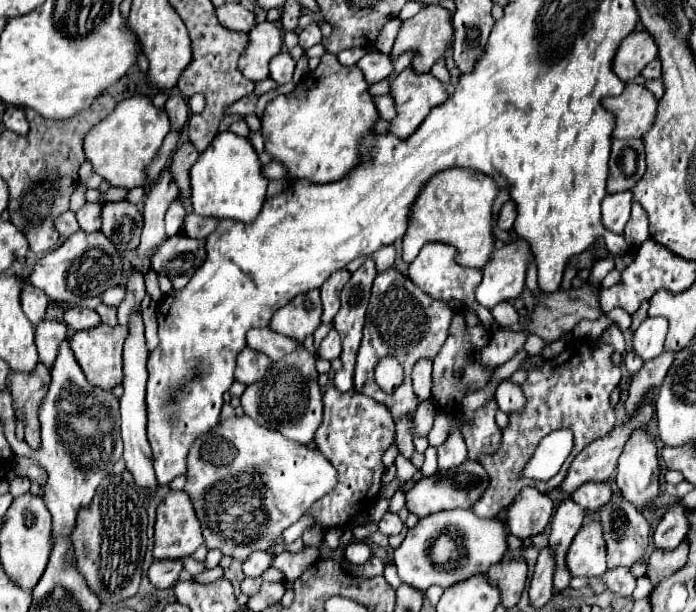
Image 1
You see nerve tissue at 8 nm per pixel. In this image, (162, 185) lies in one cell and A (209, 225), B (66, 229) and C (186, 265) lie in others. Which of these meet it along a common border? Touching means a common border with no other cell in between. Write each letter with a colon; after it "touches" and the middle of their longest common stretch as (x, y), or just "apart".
A: apart
B: apart
C: touches (156, 246)

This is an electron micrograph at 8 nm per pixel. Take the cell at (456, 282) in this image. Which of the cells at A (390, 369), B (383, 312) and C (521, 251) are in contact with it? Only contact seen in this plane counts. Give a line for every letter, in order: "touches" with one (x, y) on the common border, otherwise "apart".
A: apart
B: touches (424, 291)
C: touches (473, 293)

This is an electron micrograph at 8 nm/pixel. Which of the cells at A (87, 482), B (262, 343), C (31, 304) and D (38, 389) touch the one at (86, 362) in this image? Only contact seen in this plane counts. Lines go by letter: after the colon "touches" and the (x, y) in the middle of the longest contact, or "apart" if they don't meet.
A: touches (82, 370)
B: apart
C: apart
D: apart

